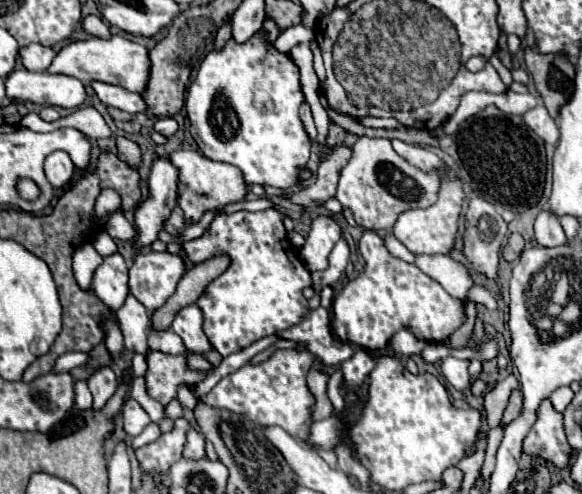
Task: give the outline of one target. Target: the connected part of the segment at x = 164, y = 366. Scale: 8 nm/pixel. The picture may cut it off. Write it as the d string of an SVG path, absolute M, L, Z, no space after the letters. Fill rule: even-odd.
M148 352L146 354L148 370L146 370L146 390L158 400L162 406L168 406L176 400L178 386L194 388L200 380L204 380L210 372L200 372L188 368L186 354L164 354L164 352Z

